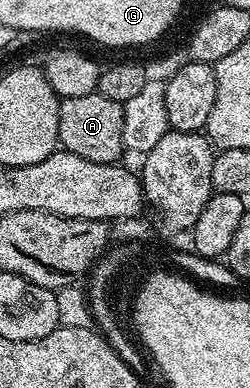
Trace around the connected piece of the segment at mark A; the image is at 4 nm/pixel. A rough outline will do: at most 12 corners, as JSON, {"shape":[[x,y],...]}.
{"shape":[[61,98],[61,148],[92,163],[124,153],[123,102]]}

